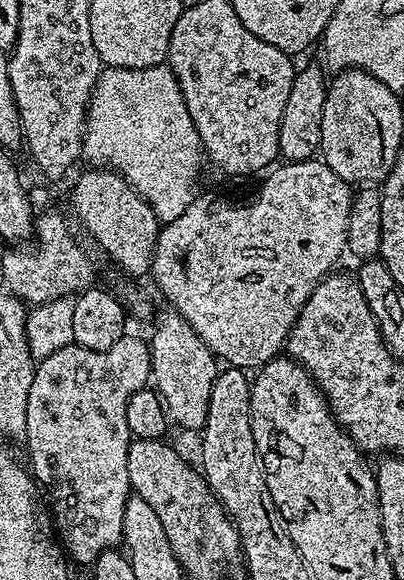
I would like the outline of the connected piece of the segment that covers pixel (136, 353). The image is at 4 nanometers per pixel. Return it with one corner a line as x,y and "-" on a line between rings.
123,336
103,354
77,344
64,347
35,369
32,388
28,388
24,435
26,450
30,453
28,466
44,494
46,489
45,497
57,537
71,563
93,564
102,553
123,545
124,508
132,496
128,476
128,448
132,441
128,428
128,400
132,400
136,392
147,389
152,378
149,345
143,339
141,342
130,337

